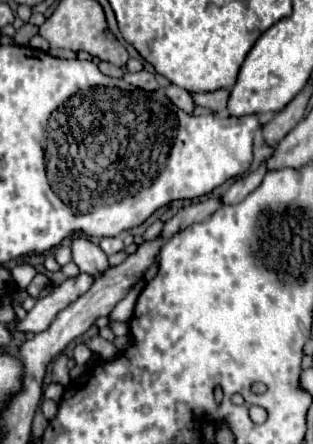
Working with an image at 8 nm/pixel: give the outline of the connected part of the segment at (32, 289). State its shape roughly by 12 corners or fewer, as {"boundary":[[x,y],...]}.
{"boundary":[[38,273],[28,285],[28,295],[40,299],[54,285],[46,275]]}

